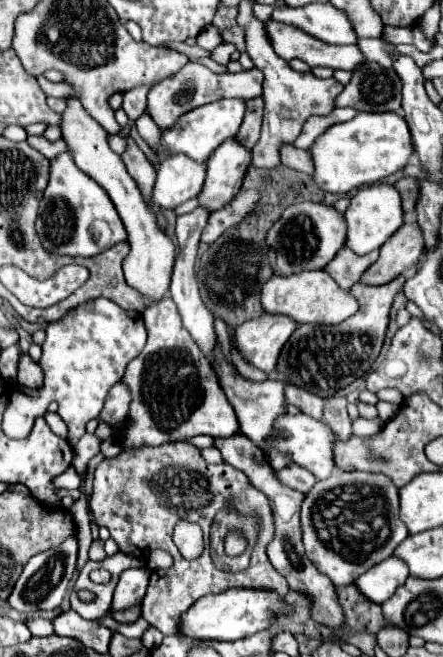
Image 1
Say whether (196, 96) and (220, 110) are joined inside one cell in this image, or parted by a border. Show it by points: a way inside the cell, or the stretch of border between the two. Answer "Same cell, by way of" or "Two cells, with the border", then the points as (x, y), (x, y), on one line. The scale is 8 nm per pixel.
Two cells, with the border (160, 129), (172, 127), (175, 121), (186, 112), (209, 103), (214, 103), (215, 101), (220, 101), (222, 98), (240, 99), (246, 102)

